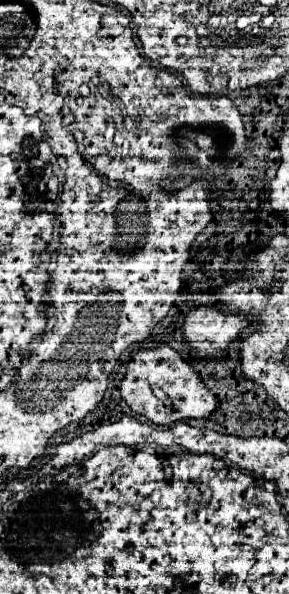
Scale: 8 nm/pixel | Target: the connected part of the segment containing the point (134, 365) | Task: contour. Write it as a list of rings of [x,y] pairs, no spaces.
[[[167,346],[141,350],[127,364],[127,374],[119,386],[127,406],[157,426],[169,426],[189,418],[207,418],[215,410],[215,396],[205,388],[195,370]]]

